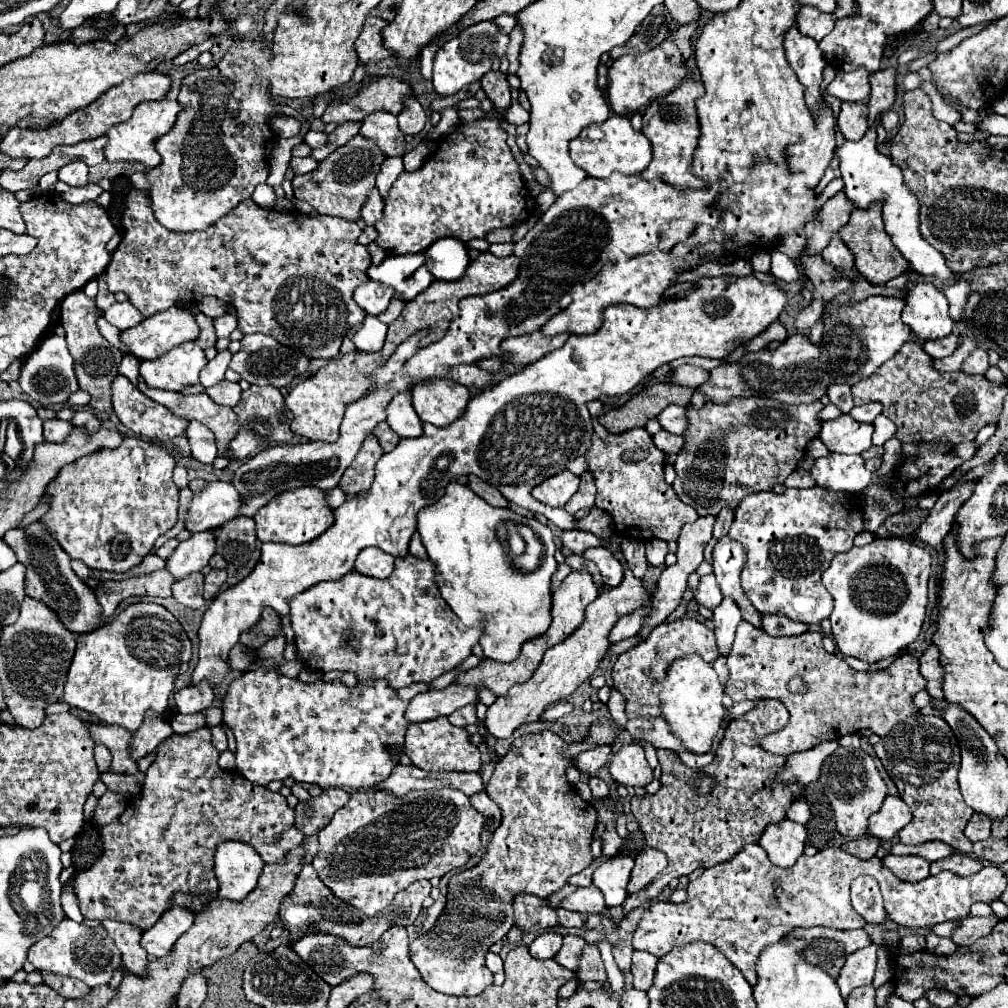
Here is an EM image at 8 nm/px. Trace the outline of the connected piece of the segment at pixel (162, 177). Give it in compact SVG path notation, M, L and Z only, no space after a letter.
M242 41L234 43L218 67L200 69L182 81L178 103L182 111L178 113L176 125L170 133L158 139L156 149L162 155L162 163L148 171L152 209L160 225L172 231L196 231L214 225L220 217L232 211L238 203L252 197L258 183L268 177L268 159L276 135L270 131L270 117L280 115L276 111L276 101L270 95L270 79L274 75L272 65L272 45L266 47L262 41Z

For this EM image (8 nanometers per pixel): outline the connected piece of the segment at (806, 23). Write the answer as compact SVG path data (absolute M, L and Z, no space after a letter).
M802 7L798 11L798 31L814 41L822 41L834 29L834 15L822 13L816 7Z

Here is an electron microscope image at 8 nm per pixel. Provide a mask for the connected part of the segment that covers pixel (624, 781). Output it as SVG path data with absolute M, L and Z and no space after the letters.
M638 743L624 745L608 763L608 771L614 781L626 787L646 787L654 779L644 749Z

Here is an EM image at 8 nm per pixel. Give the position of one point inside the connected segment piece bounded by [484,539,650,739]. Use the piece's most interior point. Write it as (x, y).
(564, 667)

